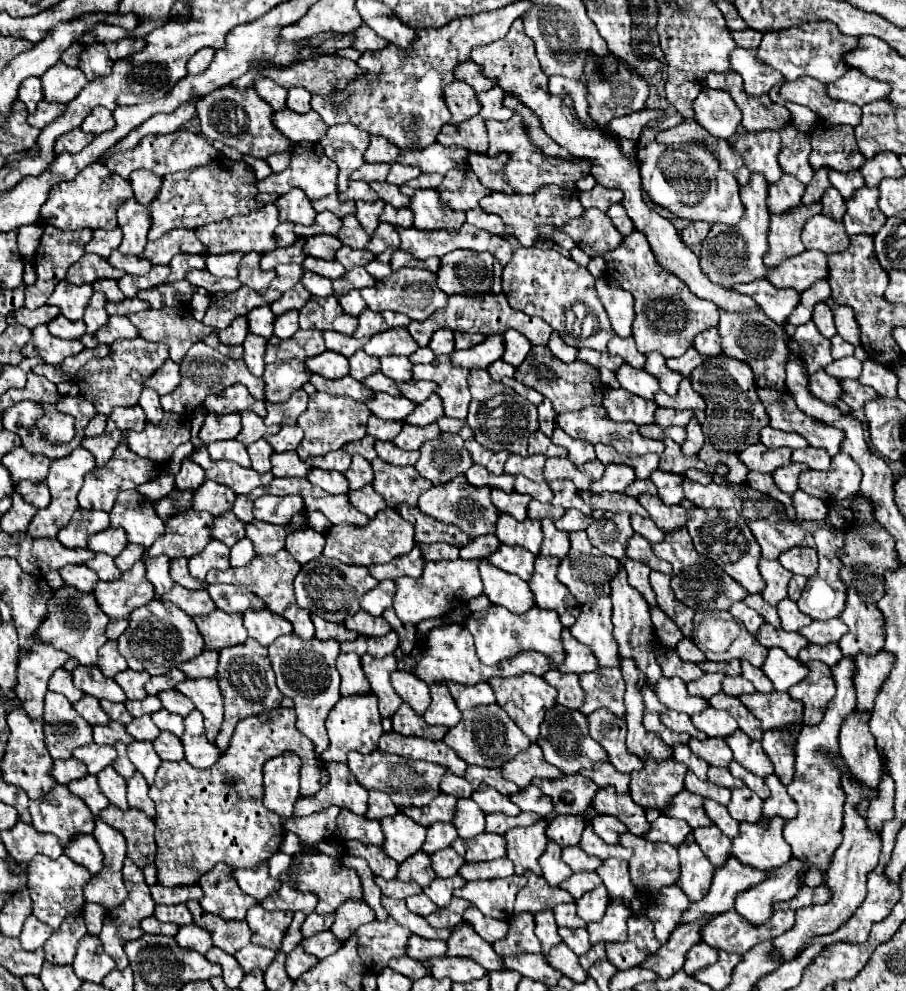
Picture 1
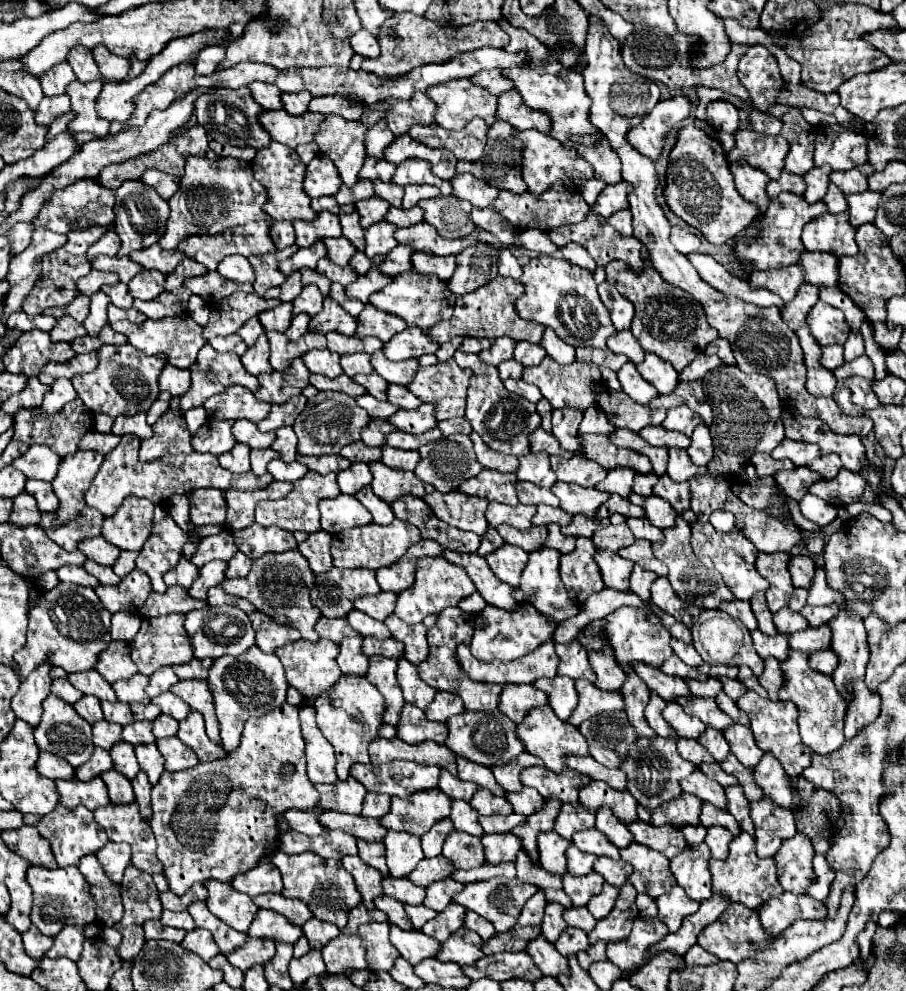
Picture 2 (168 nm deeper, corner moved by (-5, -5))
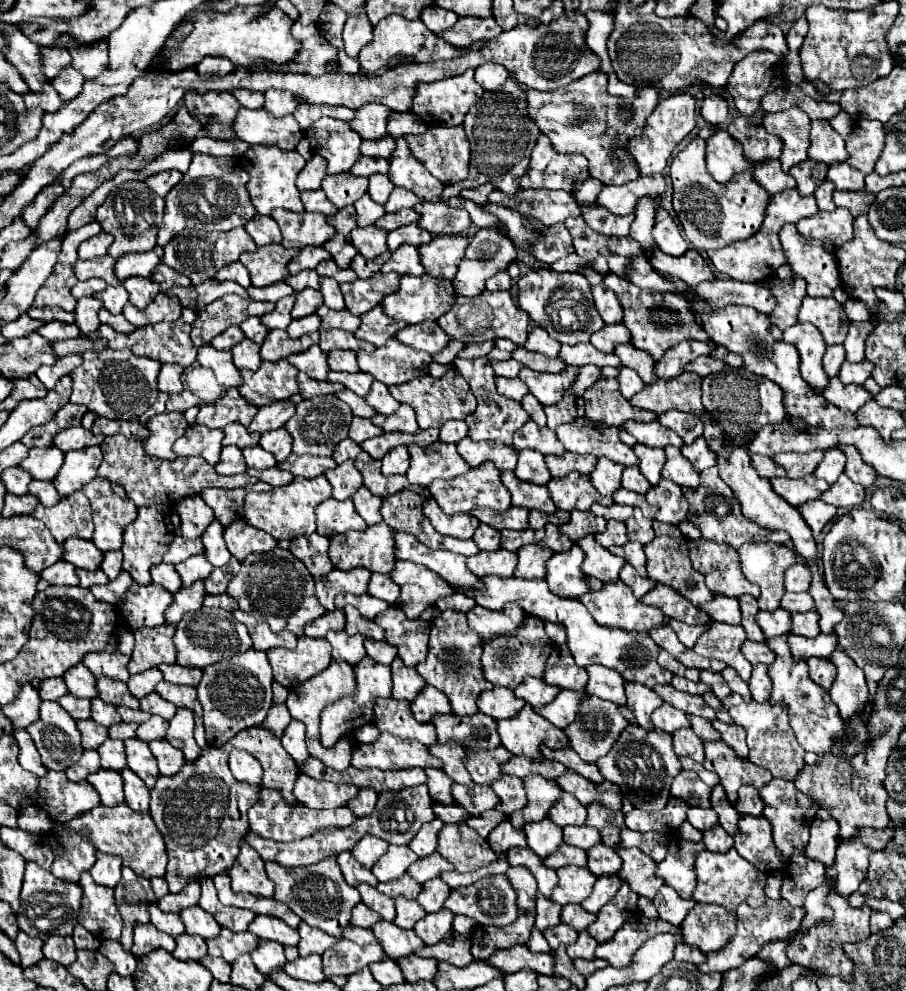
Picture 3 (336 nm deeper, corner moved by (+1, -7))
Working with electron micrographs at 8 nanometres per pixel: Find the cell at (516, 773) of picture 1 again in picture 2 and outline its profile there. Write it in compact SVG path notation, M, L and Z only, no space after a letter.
M519 761L515 763L505 763L503 767L493 767L493 775L497 779L497 783L505 789L505 791L521 791L523 789L523 783L519 779L521 771L525 769L527 765Z

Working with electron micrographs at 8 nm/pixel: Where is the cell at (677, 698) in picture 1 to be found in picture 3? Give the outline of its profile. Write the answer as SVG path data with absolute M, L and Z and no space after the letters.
M481 577L481 587L483 589L465 589L459 585L451 585L457 593L469 595L475 599L477 605L487 607L487 609L503 609L505 603L517 603L525 613L537 615L543 621L553 621L553 623L563 623L567 629L567 647L579 667L589 667L591 663L615 669L625 681L637 681L645 687L655 687L657 683L671 683L671 673L657 663L657 653L659 647L655 641L649 637L649 633L639 633L639 631L625 631L625 629L615 629L615 627L603 627L593 621L593 617L579 605L575 599L561 599L555 597L545 579L517 579L517 577Z

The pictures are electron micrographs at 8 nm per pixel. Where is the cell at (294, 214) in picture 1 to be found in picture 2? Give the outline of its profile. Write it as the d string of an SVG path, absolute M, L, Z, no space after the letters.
M273 141L269 147L263 147L261 151L257 151L255 159L251 161L251 167L255 171L255 177L261 179L263 187L267 189L269 201L265 205L265 211L269 213L271 219L275 219L275 221L297 221L297 219L313 221L313 219L317 219L317 213L309 205L311 199L303 191L305 165L291 147L285 147L277 141Z

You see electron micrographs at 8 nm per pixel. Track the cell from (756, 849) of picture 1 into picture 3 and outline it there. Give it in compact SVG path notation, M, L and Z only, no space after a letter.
M729 849L727 853L713 853L713 851L701 851L695 859L695 875L697 875L697 887L693 891L693 899L697 903L711 903L721 905L729 911L735 911L739 903L747 903L751 907L759 907L765 901L765 873L759 873L759 869L753 869L749 861L743 861L735 849Z

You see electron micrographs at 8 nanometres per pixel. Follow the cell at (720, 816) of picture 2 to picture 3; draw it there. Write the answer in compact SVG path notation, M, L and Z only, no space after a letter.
M691 807L687 811L687 821L699 829L699 831L707 831L711 829L711 825L717 823L717 817L715 817L715 811L713 809L699 809L699 807Z

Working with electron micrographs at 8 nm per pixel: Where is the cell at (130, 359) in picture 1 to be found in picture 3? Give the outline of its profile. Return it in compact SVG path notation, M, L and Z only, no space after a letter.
M129 349L87 351L83 363L71 373L73 395L71 403L85 405L89 411L107 419L135 419L141 417L157 399L157 375L161 363L149 357L135 357Z

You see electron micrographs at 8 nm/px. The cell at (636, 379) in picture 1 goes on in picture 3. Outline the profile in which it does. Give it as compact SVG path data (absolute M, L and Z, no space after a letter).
M621 367L621 373L617 379L619 379L619 387L625 399L631 399L635 393L639 393L645 387L641 377L633 369L627 369L627 367Z

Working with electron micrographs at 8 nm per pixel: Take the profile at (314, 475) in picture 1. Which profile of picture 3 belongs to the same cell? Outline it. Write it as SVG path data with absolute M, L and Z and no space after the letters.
M325 475L315 479L295 477L289 485L271 489L269 493L247 493L245 497L245 521L255 529L267 531L271 537L279 539L295 539L299 535L307 535L316 531L315 507L331 497L331 485Z

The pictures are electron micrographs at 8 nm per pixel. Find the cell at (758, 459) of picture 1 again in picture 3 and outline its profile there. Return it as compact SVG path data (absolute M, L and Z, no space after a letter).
M753 455L751 457L751 465L755 467L755 471L761 475L761 477L785 477L787 473L783 471L783 467L775 465L775 461L771 457L759 457L759 455Z

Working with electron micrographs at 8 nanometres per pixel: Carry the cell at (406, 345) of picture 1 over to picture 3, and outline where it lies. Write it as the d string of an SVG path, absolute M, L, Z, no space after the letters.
M437 321L407 325L403 331L397 333L397 337L405 345L409 345L413 349L419 349L419 351L427 351L429 355L441 351L451 341L451 337L447 337L447 333L439 327Z

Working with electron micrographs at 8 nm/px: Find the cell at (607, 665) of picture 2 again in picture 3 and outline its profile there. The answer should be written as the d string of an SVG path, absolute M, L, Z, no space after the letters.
M589 665L587 673L589 673L589 681L585 685L587 693L599 699L613 701L615 705L625 705L625 689L623 689L623 679L619 677L619 673L599 665Z

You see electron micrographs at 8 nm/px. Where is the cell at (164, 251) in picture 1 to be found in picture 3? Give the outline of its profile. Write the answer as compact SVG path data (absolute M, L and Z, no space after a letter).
M155 247L147 253L125 253L115 263L115 275L119 281L125 281L127 277L149 277L151 269L161 263L163 249Z

